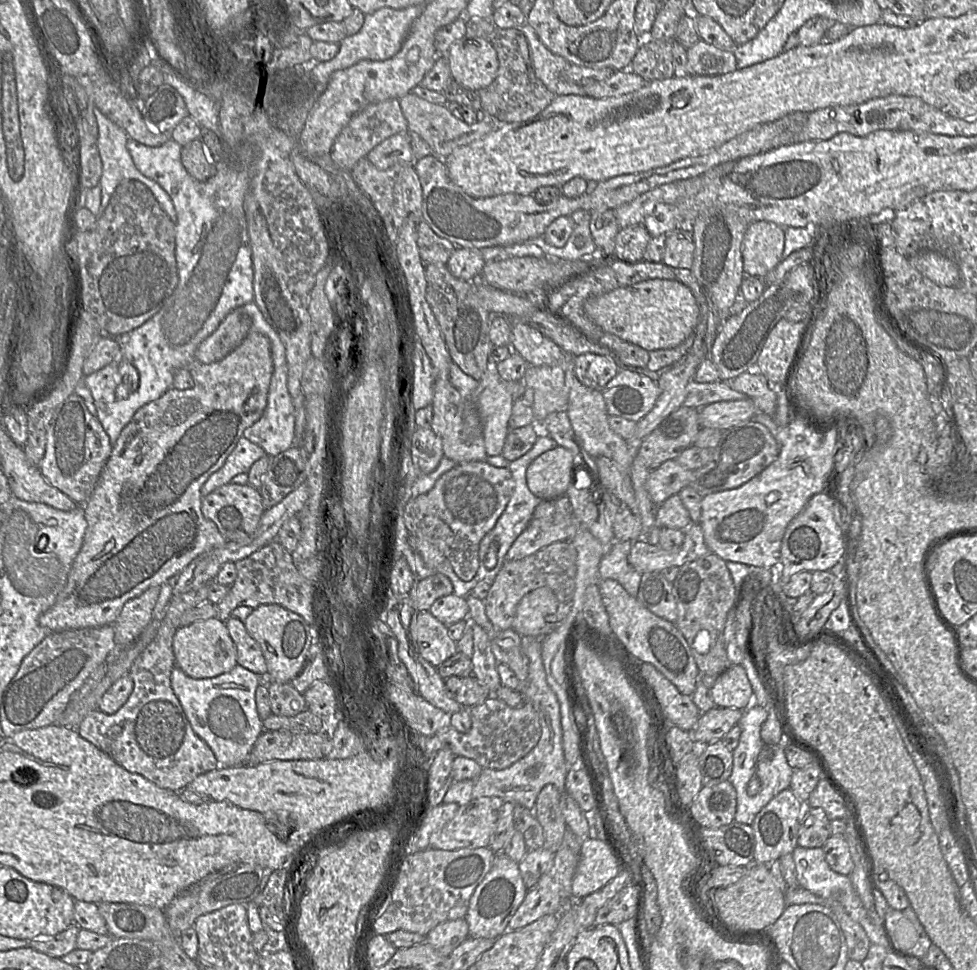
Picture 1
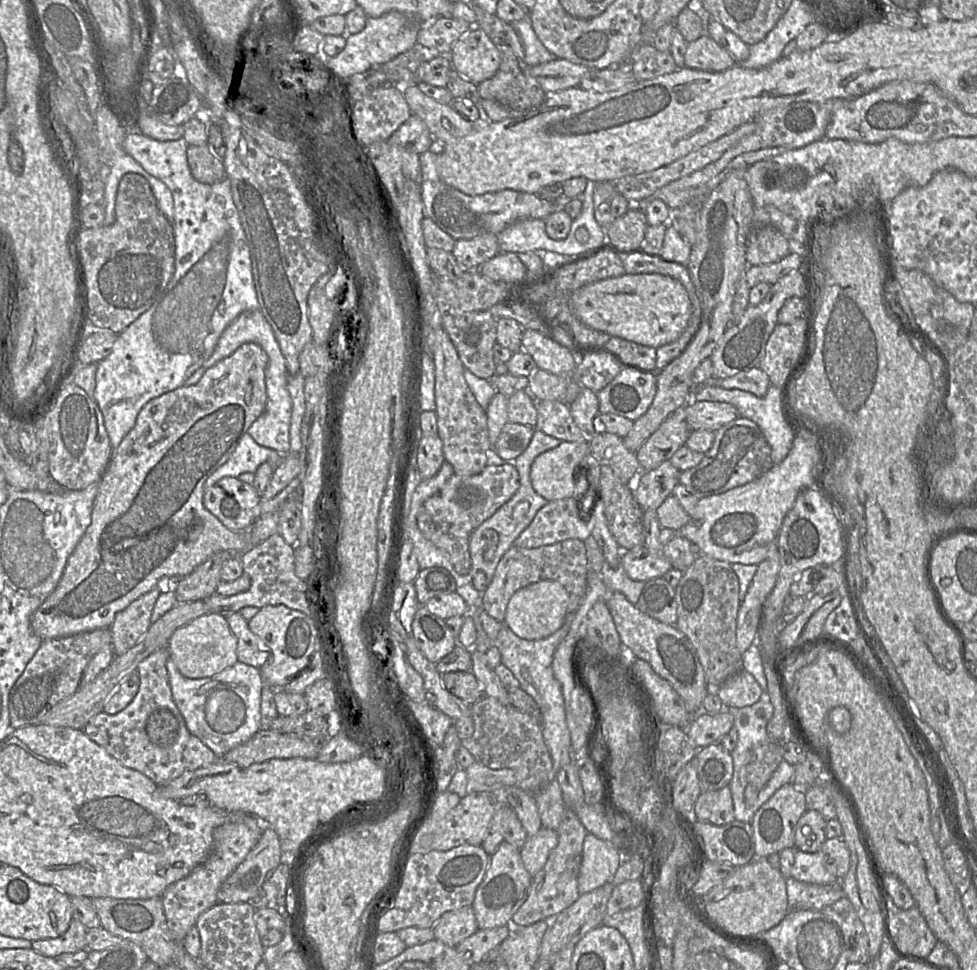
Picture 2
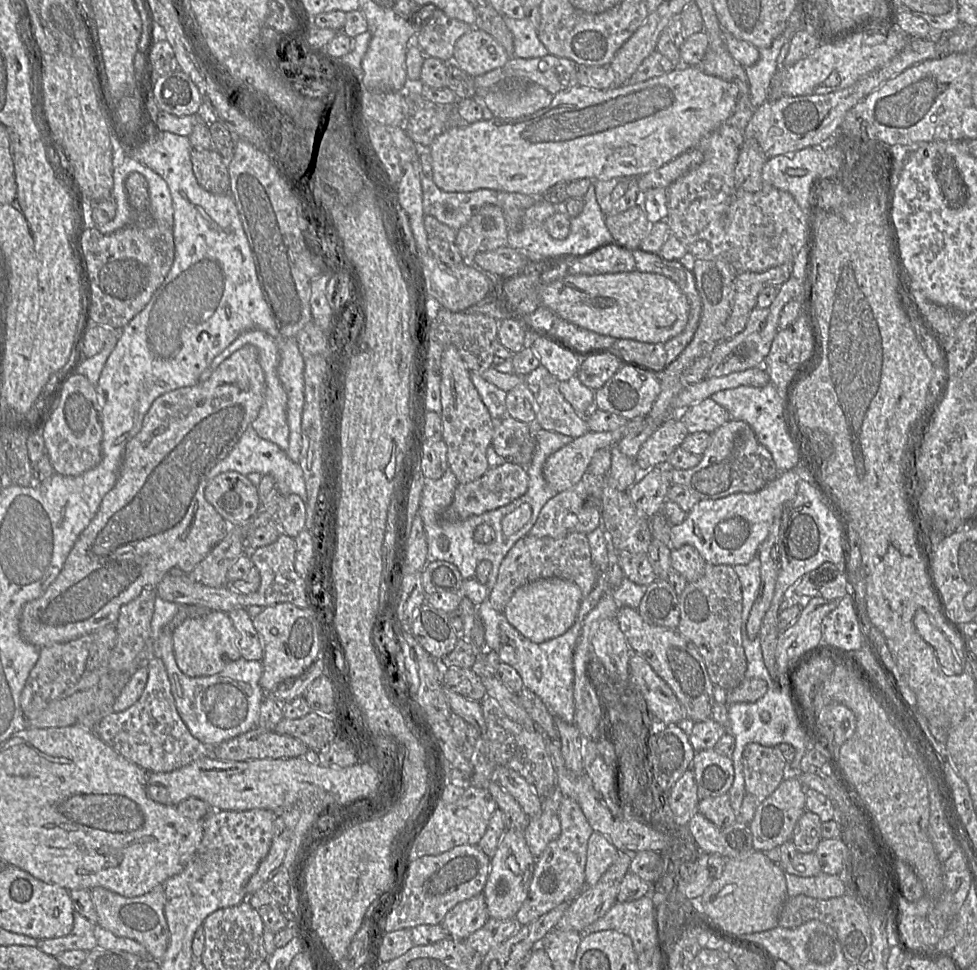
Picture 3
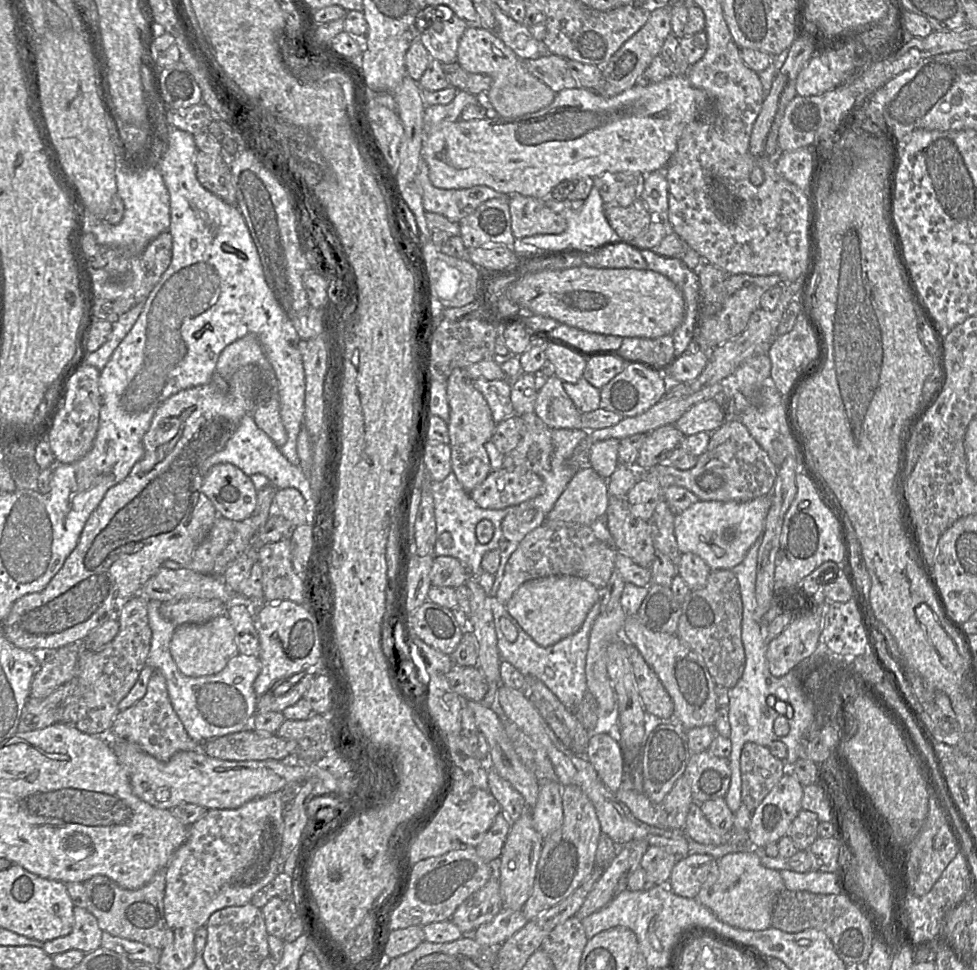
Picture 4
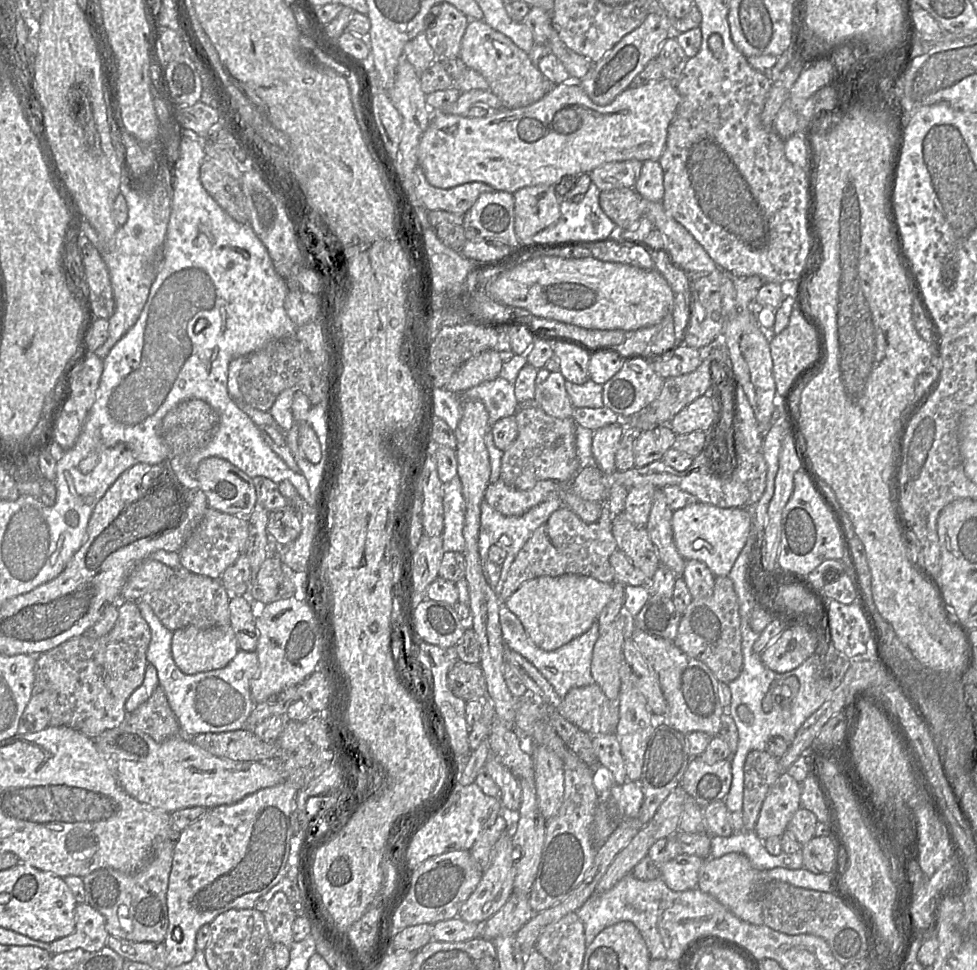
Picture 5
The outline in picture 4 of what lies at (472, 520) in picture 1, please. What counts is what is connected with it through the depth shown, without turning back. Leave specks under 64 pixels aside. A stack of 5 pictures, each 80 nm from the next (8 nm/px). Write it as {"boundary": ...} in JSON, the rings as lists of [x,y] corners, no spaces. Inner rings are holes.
{"boundary":[[[502,468],[491,471],[469,495],[480,508],[500,510],[535,498],[542,487],[543,479],[536,473]]]}

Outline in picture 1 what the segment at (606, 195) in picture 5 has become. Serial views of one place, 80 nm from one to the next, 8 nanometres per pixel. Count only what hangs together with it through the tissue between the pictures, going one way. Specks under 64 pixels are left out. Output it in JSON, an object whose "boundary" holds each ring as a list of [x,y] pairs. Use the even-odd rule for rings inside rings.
{"boundary":[[[643,224],[620,229],[615,238],[616,258],[629,263],[643,260],[651,235]]]}

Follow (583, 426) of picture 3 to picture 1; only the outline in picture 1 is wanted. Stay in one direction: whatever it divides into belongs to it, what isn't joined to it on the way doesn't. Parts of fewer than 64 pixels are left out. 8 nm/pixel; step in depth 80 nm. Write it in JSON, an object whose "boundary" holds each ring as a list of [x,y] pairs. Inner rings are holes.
{"boundary":[[[558,411],[549,414],[542,423],[537,424],[539,434],[548,435],[558,446],[567,448],[574,456],[574,467],[581,467],[581,464],[588,469],[591,467],[597,481],[597,467],[595,459],[579,443],[571,427],[566,411]]]}

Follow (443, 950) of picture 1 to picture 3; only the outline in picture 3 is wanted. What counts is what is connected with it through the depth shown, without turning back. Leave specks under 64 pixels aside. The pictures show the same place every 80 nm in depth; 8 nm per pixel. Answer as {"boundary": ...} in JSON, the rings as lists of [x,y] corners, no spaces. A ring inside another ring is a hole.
{"boundary":[[[481,893],[450,909],[441,925],[450,938],[465,940],[483,927],[489,918],[485,899]]]}

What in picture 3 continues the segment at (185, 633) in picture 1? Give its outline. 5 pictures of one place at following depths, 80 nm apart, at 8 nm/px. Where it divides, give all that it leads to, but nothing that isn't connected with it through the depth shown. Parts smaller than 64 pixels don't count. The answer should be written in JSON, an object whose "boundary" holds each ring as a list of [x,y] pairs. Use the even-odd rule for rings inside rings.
{"boundary":[[[211,611],[184,620],[173,632],[173,650],[179,669],[190,677],[217,674],[241,657],[238,633],[229,615],[222,611]]]}

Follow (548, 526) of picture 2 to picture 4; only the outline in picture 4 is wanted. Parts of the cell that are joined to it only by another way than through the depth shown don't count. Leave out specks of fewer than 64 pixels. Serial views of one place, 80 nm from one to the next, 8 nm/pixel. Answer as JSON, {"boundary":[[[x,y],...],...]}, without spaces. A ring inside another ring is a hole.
{"boundary":[[[590,465],[584,466],[572,477],[545,521],[591,526],[605,515],[609,498],[607,480]]]}

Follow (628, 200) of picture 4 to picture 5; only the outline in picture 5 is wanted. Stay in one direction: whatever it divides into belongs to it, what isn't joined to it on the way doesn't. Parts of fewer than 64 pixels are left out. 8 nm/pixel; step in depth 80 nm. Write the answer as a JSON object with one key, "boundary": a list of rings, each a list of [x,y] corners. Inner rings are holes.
{"boundary":[[[626,160],[603,164],[589,175],[591,182],[600,191],[609,191],[619,188],[633,188],[640,177],[643,162],[639,160]]]}

